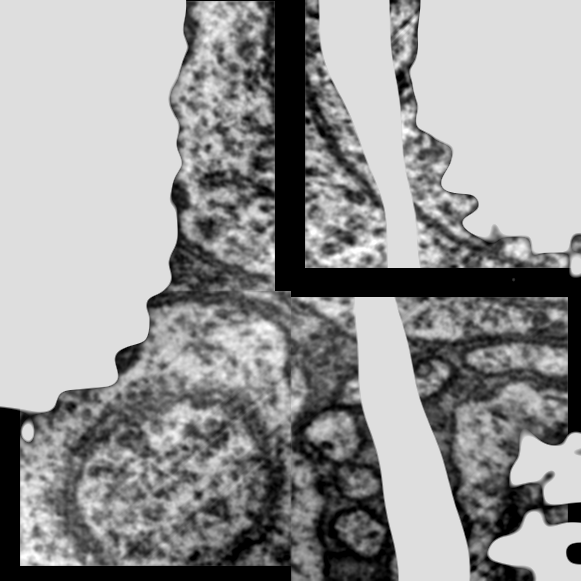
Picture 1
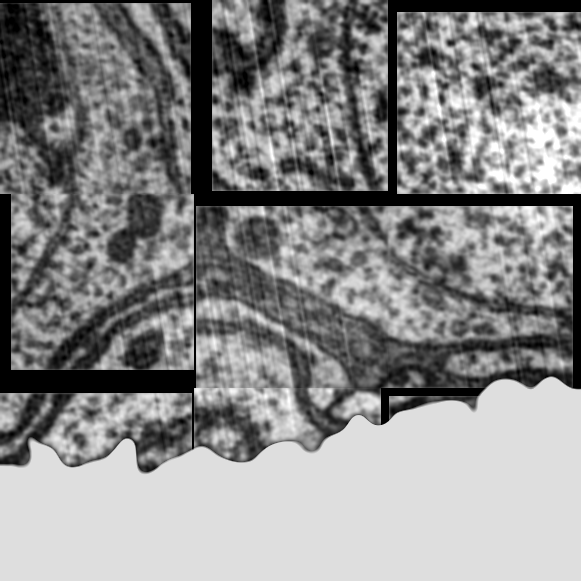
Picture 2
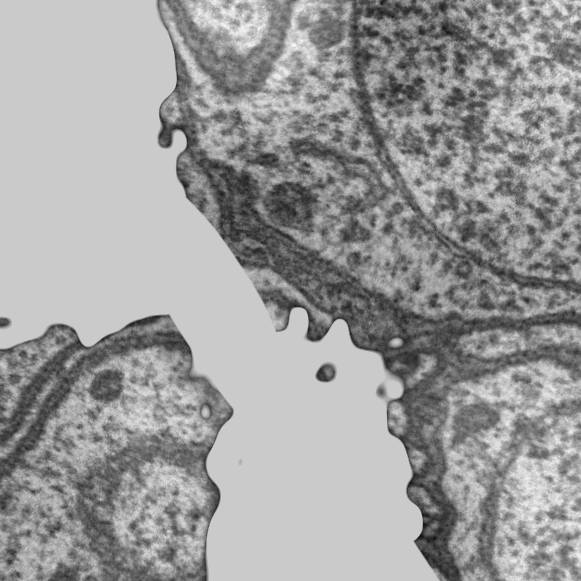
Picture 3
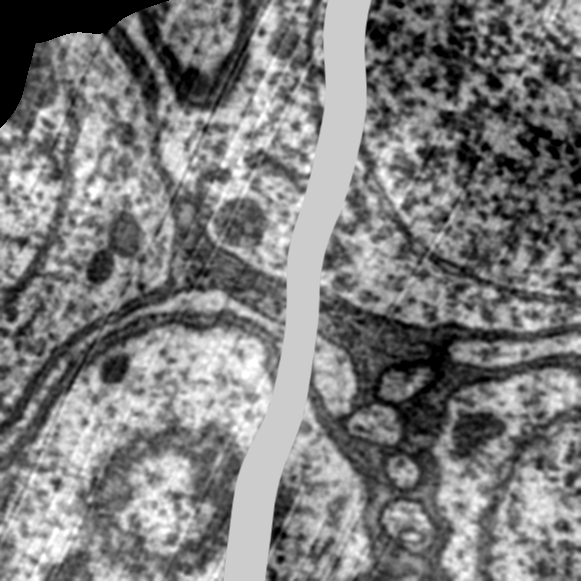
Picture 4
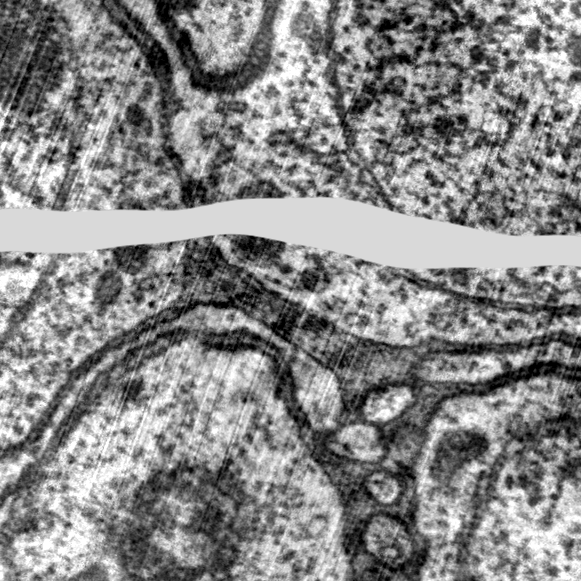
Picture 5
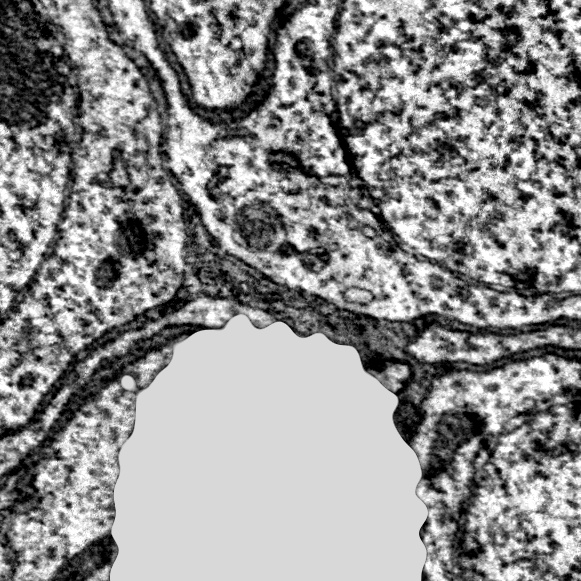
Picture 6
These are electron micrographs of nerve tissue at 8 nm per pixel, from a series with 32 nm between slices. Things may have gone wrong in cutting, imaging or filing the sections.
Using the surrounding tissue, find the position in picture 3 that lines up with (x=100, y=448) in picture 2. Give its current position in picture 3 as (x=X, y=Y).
(x=88, y=452)

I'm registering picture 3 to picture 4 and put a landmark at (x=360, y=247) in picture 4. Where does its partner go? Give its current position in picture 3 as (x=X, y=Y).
(x=375, y=224)

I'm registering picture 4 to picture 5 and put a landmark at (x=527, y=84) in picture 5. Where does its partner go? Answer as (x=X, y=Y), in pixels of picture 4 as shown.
(x=549, y=113)

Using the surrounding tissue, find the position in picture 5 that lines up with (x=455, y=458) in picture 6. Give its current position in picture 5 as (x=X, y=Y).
(x=455, y=480)

